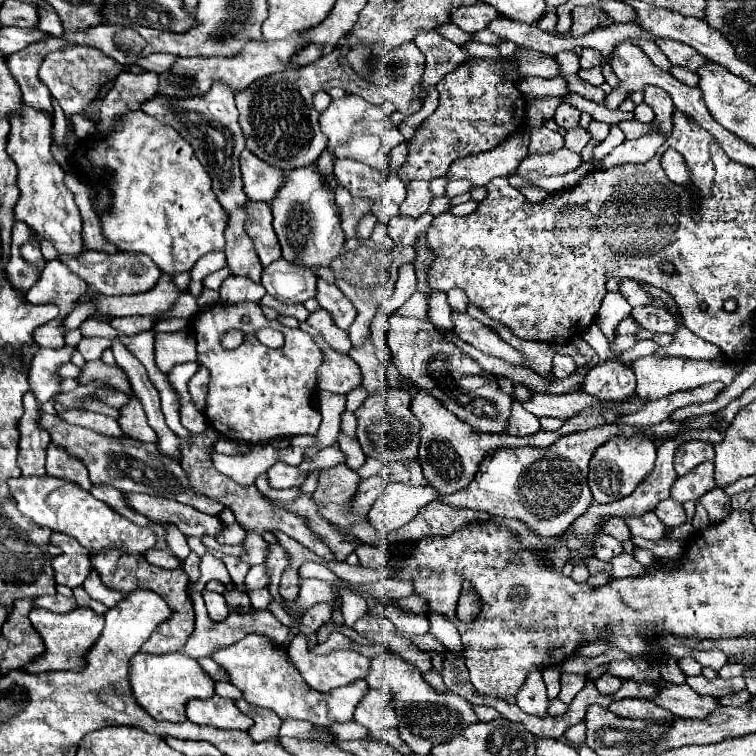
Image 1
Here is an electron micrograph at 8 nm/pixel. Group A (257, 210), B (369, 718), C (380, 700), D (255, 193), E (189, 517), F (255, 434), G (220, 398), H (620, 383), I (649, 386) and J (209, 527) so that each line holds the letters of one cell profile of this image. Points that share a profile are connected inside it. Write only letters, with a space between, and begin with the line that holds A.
A
B C
D
E J
F G
H
I

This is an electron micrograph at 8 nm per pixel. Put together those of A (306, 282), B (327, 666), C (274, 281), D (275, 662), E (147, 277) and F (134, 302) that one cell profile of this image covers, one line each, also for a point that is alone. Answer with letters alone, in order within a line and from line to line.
A C
B
D
E
F

